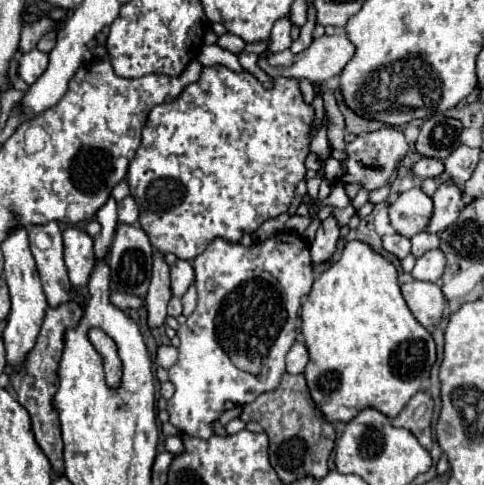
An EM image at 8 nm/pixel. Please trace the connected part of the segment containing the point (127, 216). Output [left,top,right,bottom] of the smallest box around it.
[118,195,138,225]

